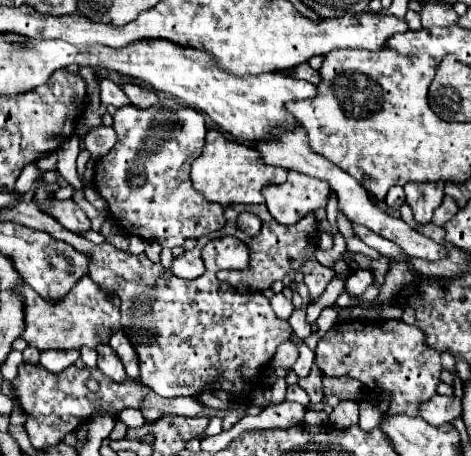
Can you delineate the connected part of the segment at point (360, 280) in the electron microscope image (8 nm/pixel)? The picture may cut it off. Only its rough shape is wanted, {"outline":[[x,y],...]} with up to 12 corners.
{"outline":[[357,267],[347,279],[351,295],[359,297],[371,283],[371,271]]}

